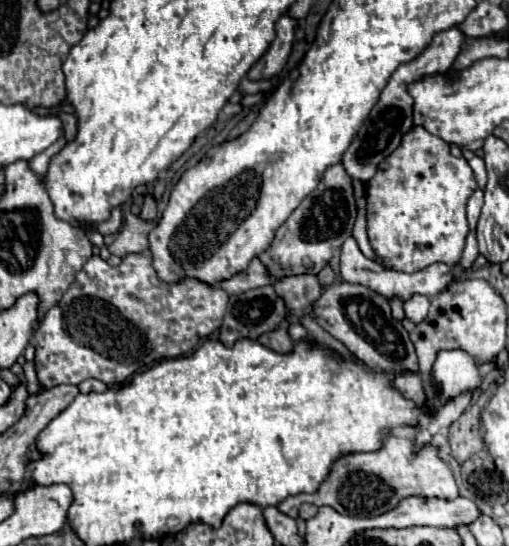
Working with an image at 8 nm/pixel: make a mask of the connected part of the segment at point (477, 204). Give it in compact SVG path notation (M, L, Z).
M478 188L468 199L468 222L470 222L470 228L476 228L483 203L484 193Z

